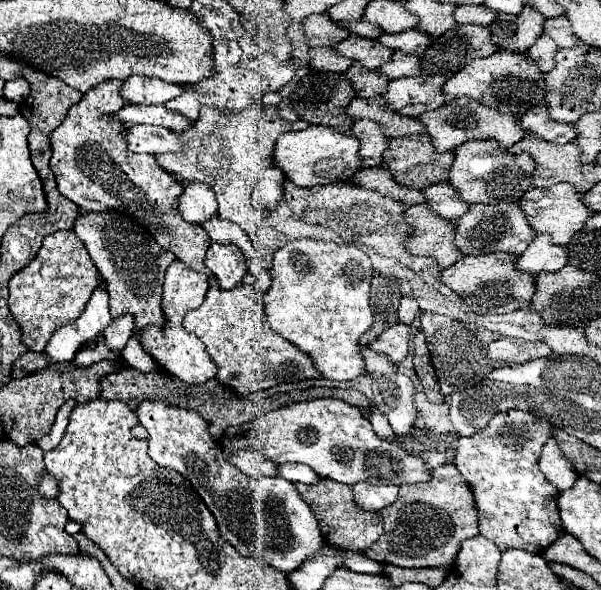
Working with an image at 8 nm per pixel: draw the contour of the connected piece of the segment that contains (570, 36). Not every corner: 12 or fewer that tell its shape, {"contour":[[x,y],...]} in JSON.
{"contour":[[565,16],[549,18],[543,28],[559,48],[579,44]]}

